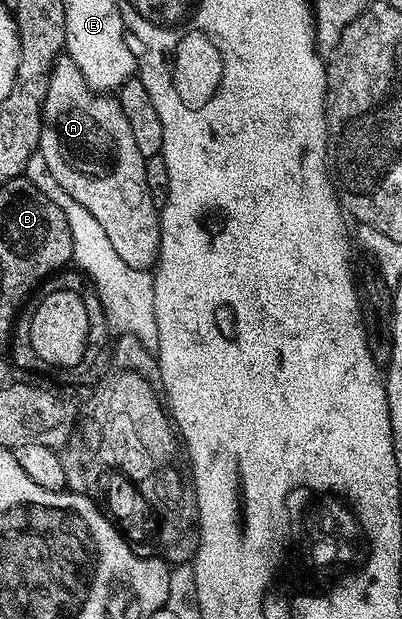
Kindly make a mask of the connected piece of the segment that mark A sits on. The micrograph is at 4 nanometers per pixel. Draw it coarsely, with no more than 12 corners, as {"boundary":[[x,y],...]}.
{"boundary":[[60,55],[37,150],[134,269],[160,210],[118,100]]}

